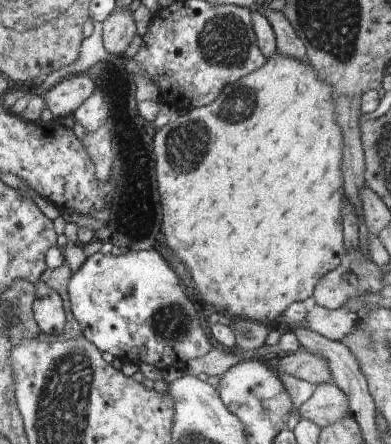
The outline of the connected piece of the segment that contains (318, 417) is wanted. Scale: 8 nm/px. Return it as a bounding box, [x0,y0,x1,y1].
[299,384,349,428]

